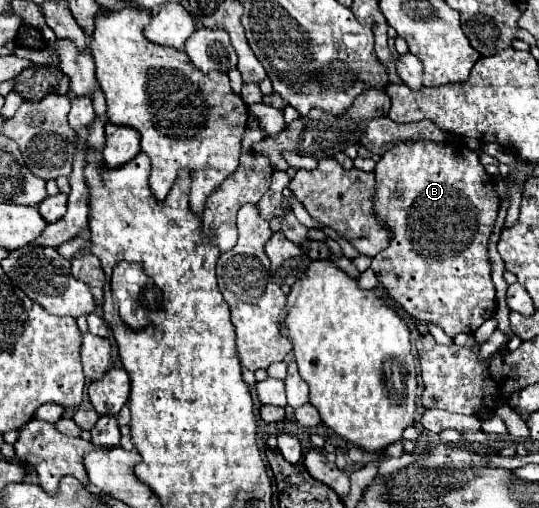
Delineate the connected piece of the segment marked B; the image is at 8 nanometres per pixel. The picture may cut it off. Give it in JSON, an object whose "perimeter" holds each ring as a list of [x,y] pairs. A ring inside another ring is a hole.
{"perimeter":[[[460,141],[398,143],[380,157],[374,175],[374,215],[390,231],[390,245],[372,259],[378,281],[402,309],[426,323],[438,325],[448,337],[472,333],[496,311],[496,289],[490,279],[486,251],[500,205],[494,179],[484,171],[478,155]]]}

